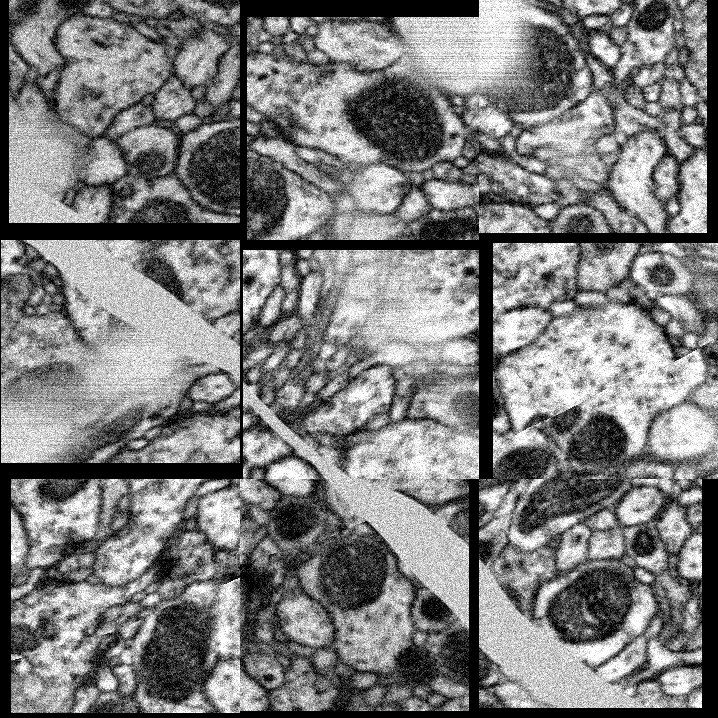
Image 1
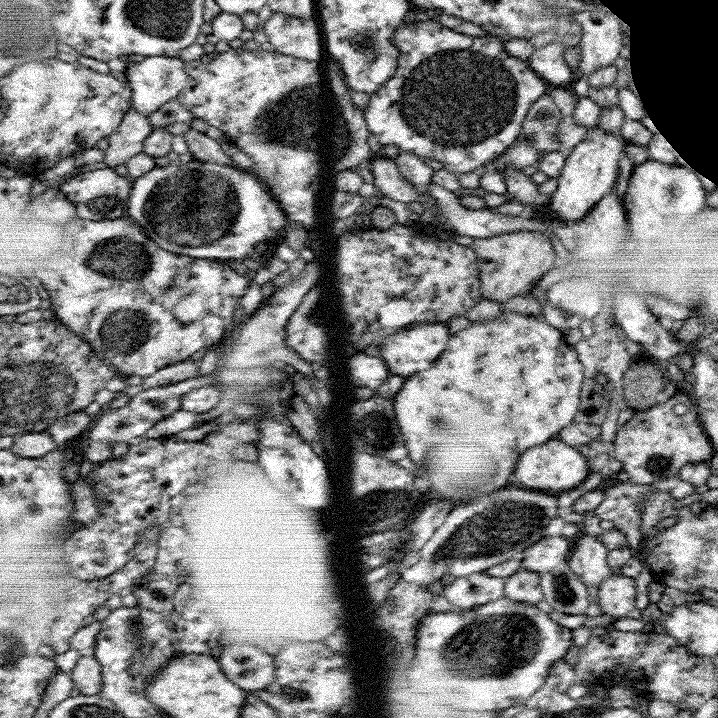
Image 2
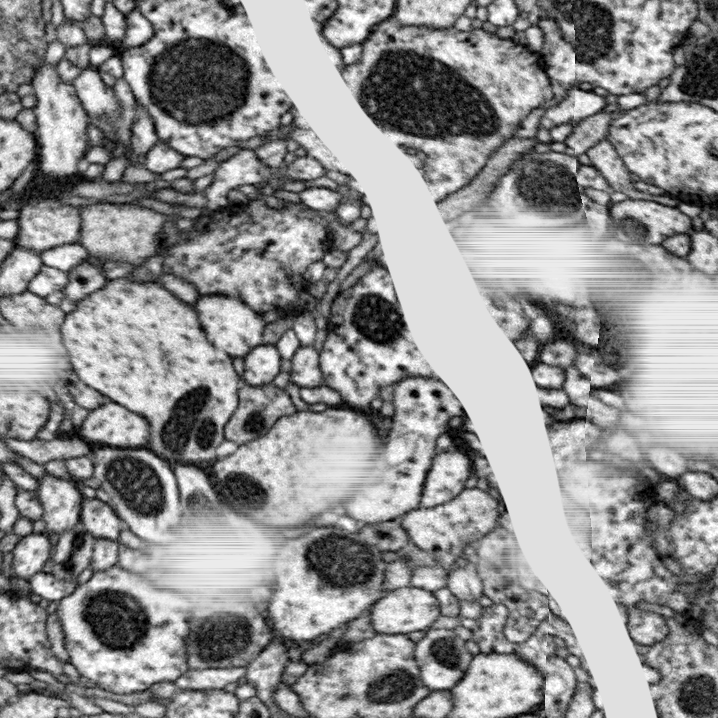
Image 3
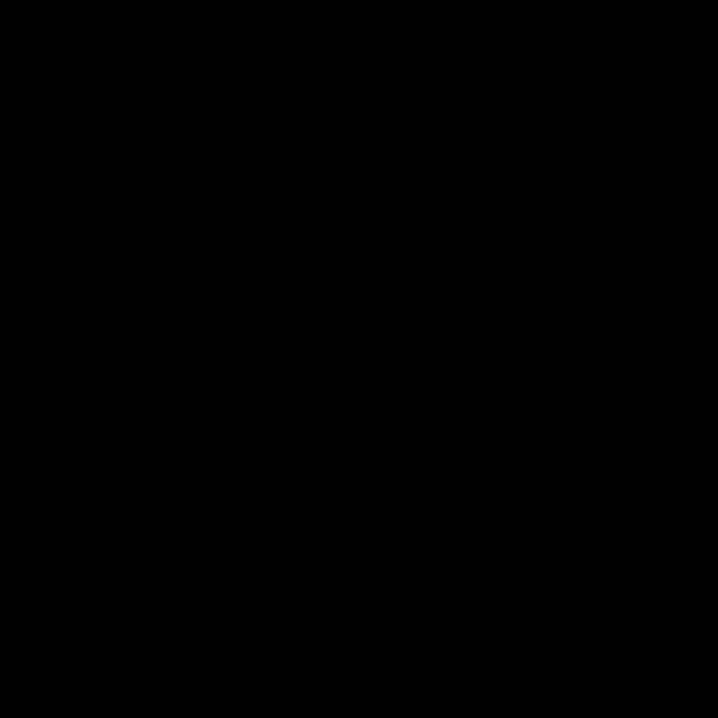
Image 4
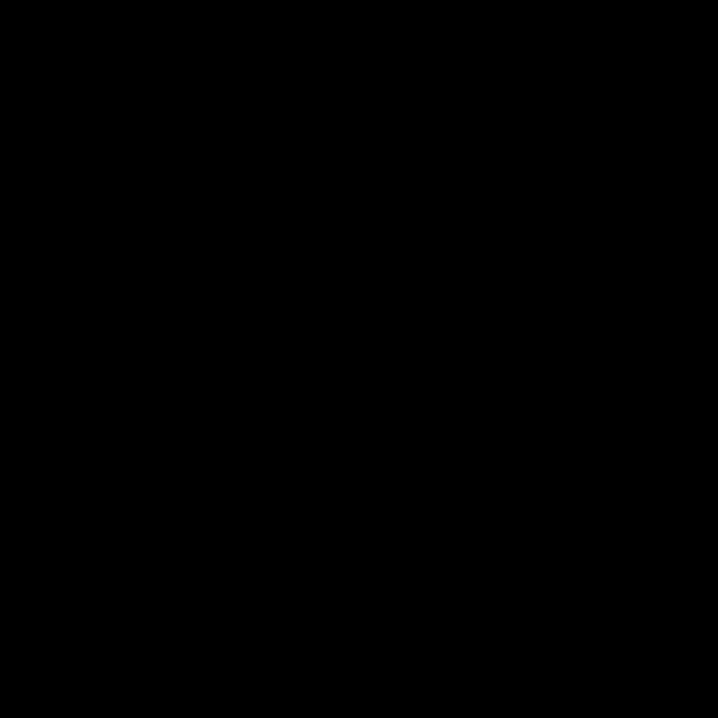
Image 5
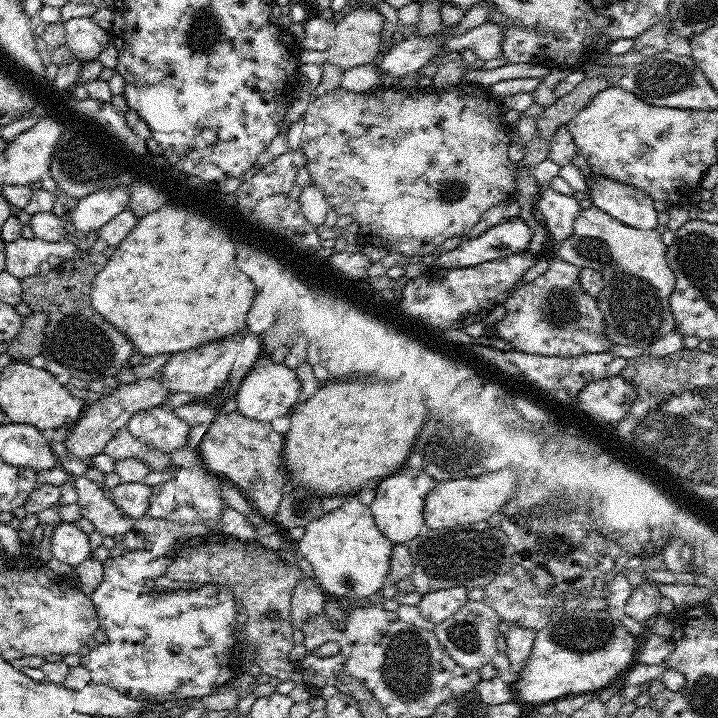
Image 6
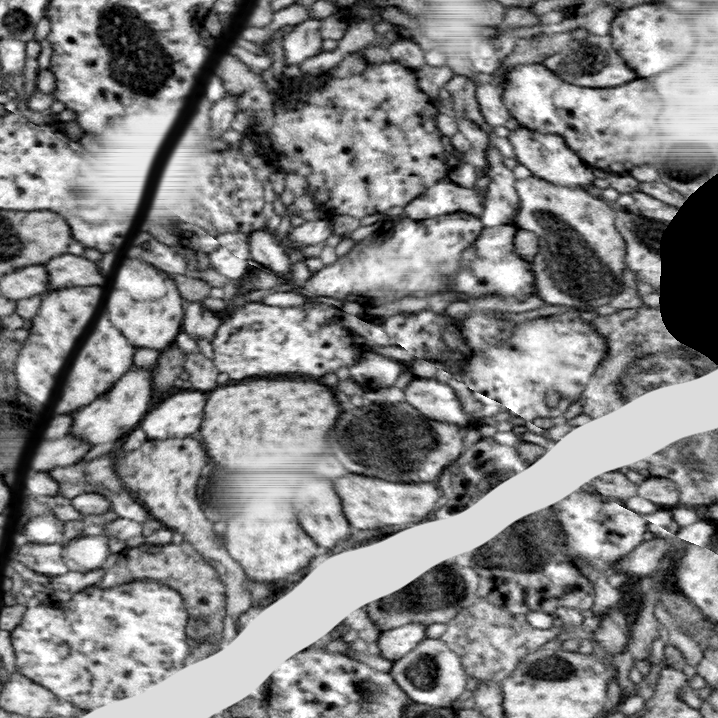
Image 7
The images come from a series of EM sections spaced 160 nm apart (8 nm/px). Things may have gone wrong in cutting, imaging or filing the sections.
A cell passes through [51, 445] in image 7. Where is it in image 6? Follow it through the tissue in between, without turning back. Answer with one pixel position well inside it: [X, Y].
[90, 436]

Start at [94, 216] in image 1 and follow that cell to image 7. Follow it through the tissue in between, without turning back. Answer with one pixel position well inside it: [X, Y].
[545, 156]

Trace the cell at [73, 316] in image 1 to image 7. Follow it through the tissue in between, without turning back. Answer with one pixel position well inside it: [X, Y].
[489, 268]

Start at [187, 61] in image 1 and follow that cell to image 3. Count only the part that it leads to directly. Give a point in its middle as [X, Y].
[559, 61]

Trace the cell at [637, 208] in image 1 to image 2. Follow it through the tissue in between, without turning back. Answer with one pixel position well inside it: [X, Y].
[591, 169]

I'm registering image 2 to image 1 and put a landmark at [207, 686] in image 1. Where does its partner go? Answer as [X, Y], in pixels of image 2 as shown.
[178, 688]

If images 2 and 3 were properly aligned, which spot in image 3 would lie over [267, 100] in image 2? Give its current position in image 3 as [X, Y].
[463, 80]

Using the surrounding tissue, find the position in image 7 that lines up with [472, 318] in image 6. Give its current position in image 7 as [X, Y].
[412, 280]

